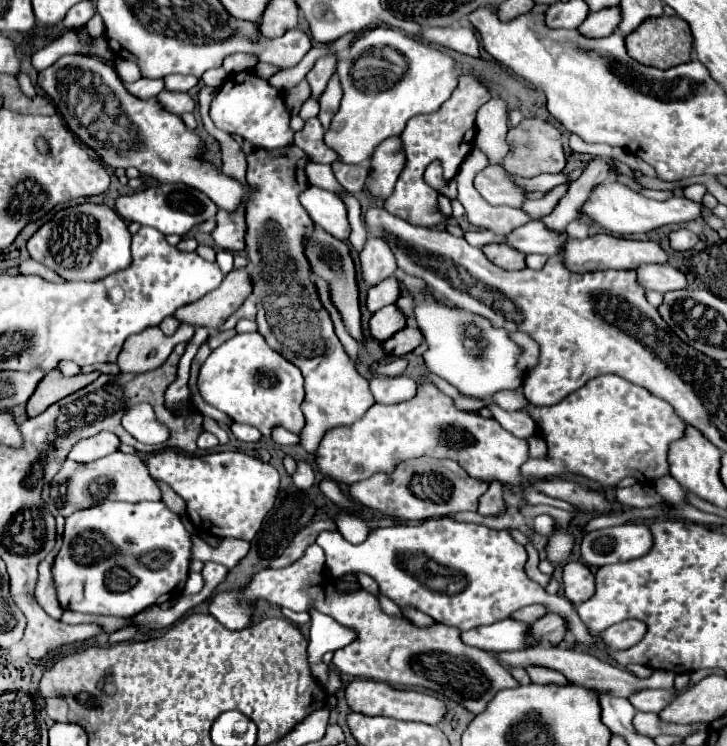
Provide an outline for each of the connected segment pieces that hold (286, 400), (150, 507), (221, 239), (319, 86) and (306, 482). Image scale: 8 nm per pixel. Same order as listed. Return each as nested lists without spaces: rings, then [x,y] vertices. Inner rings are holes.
[[[258,331],[236,333],[216,347],[200,367],[196,387],[200,397],[226,413],[236,423],[256,427],[264,437],[270,437],[274,425],[282,425],[292,433],[304,427],[300,403],[304,399],[302,373],[296,365],[272,351]]]
[[[106,501],[102,505],[82,509],[66,517],[62,535],[64,543],[58,551],[52,577],[56,585],[56,597],[62,609],[92,613],[92,615],[116,615],[134,617],[150,605],[162,605],[176,595],[182,595],[188,563],[190,563],[190,533],[180,523],[178,515],[172,513],[164,503],[122,503]]]
[[[236,207],[234,211],[224,211],[218,209],[216,213],[216,227],[212,231],[212,239],[220,249],[238,253],[244,249],[244,207]],[[234,211],[236,211],[236,221],[234,221]]]
[[[326,55],[326,57],[320,57],[316,61],[316,65],[312,67],[312,71],[306,75],[306,79],[310,83],[310,89],[312,89],[312,97],[316,101],[324,93],[326,83],[328,83],[328,79],[334,71],[336,71],[336,55]]]
[[[298,463],[298,471],[294,473],[294,485],[298,489],[310,489],[314,485],[314,469],[308,463]]]

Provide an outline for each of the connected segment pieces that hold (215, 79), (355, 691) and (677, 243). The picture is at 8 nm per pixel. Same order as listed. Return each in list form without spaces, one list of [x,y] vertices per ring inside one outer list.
[[[218,67],[218,69],[210,69],[208,73],[202,75],[202,81],[204,81],[206,85],[212,85],[212,87],[220,87],[226,79],[228,79],[228,73],[226,73],[222,67]]]
[[[354,679],[354,681],[346,683],[344,695],[346,695],[348,707],[352,711],[358,711],[364,715],[384,715],[384,717],[392,717],[392,719],[400,719],[400,721],[420,721],[420,723],[428,723],[428,725],[440,725],[442,719],[446,717],[444,701],[440,701],[432,695],[426,695],[426,693],[418,693],[418,691],[394,689],[382,681]]]
[[[678,229],[678,231],[672,231],[670,233],[670,247],[676,249],[676,251],[688,251],[698,241],[700,241],[698,235],[692,233],[692,231],[688,231],[688,229]]]

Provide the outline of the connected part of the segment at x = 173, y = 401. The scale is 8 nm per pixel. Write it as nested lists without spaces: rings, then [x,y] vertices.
[[[198,327],[192,341],[186,345],[186,351],[178,363],[178,375],[174,379],[174,383],[170,383],[170,387],[166,389],[166,409],[170,409],[176,417],[188,417],[192,413],[198,413],[190,389],[188,389],[188,379],[190,379],[190,361],[196,355],[198,347],[206,341],[206,337],[210,335],[210,331],[206,327]]]

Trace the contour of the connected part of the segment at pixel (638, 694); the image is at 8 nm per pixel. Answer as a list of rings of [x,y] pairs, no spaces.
[[[640,689],[634,691],[628,701],[638,709],[638,711],[650,711],[650,713],[658,713],[666,703],[670,703],[670,699],[674,699],[676,693],[672,691],[660,691],[660,689]]]

